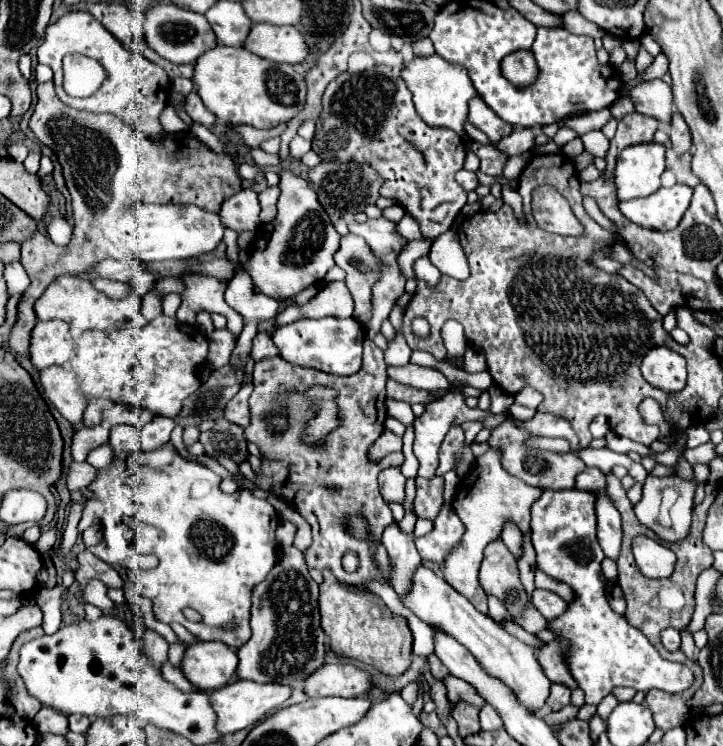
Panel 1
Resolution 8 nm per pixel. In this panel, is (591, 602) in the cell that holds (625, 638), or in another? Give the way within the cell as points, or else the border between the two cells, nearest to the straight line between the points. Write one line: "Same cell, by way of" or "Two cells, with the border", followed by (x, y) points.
Same cell, by way of (620, 632), (605, 623)

